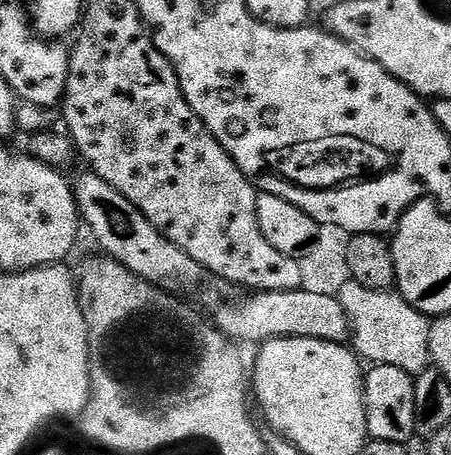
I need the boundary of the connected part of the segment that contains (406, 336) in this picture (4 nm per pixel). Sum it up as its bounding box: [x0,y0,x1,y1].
[337,279,431,376]

